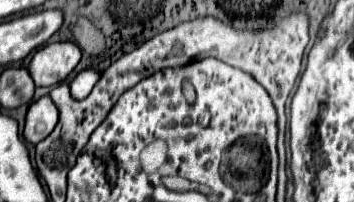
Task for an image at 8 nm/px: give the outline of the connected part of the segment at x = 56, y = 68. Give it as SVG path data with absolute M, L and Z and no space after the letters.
M49 43L35 53L29 63L29 71L37 87L59 85L77 67L79 59L81 49L75 43Z

